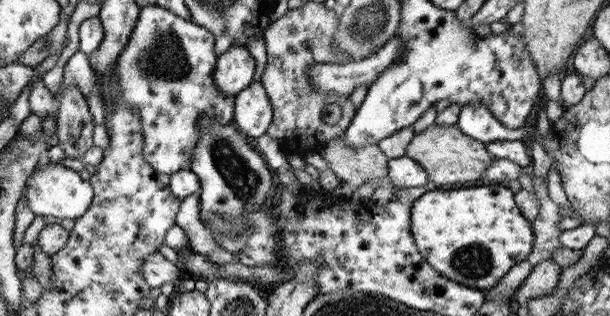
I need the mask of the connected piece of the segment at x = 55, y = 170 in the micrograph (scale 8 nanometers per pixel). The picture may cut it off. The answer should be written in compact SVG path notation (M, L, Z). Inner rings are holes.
M48 161L38 165L31 172L30 184L26 186L26 206L32 214L50 216L58 219L78 219L90 206L93 197L91 184L85 182L78 175L78 171Z

